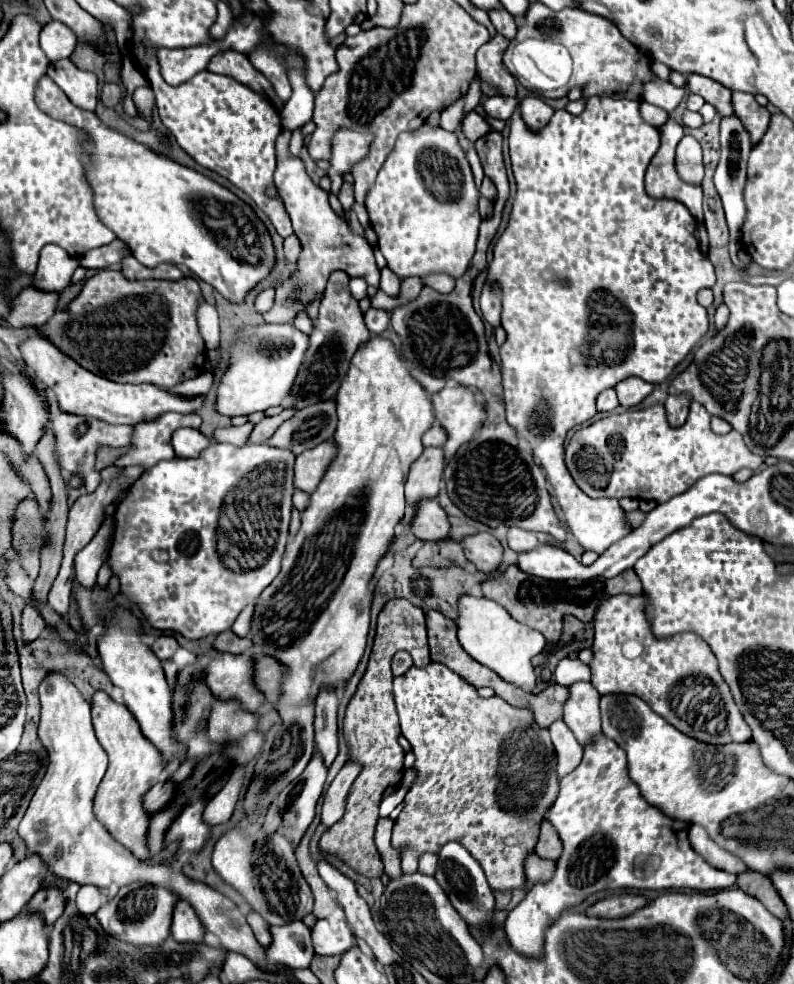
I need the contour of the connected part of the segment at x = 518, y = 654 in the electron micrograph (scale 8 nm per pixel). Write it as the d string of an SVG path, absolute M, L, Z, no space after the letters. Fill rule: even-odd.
M462 595L458 639L472 659L490 667L506 683L512 683L514 687L520 687L524 691L532 691L536 687L536 671L532 665L532 657L544 649L546 639L538 631L514 621L510 613L498 603L484 597L476 599L472 595Z

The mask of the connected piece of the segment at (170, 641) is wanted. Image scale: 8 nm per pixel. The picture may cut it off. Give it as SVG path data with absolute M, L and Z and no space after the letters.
M160 635L158 639L154 639L152 643L152 651L160 657L160 659L170 659L178 649L178 641L174 635Z

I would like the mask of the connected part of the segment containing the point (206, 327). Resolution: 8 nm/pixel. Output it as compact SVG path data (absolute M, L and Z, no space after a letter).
M202 301L196 315L198 315L198 327L200 327L200 333L204 337L206 349L216 349L218 343L220 343L220 329L218 329L216 309L210 303Z

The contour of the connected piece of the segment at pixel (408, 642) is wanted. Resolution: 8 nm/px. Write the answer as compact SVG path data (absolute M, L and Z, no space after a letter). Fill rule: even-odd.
M392 599L384 605L384 609L378 615L376 637L374 637L366 673L360 679L358 689L354 697L350 699L346 707L346 717L344 717L344 739L346 739L348 757L350 757L348 761L356 761L364 767L348 793L344 817L326 829L318 843L322 853L334 853L348 867L352 867L356 873L368 879L382 877L384 873L384 863L374 845L374 829L380 817L378 815L380 801L384 799L386 793L392 793L394 789L400 787L400 781L404 775L404 749L398 743L400 723L398 723L398 713L396 713L396 705L392 699L392 671L390 671L392 655L400 649L412 655L416 667L424 667L430 663L424 611L406 599Z

